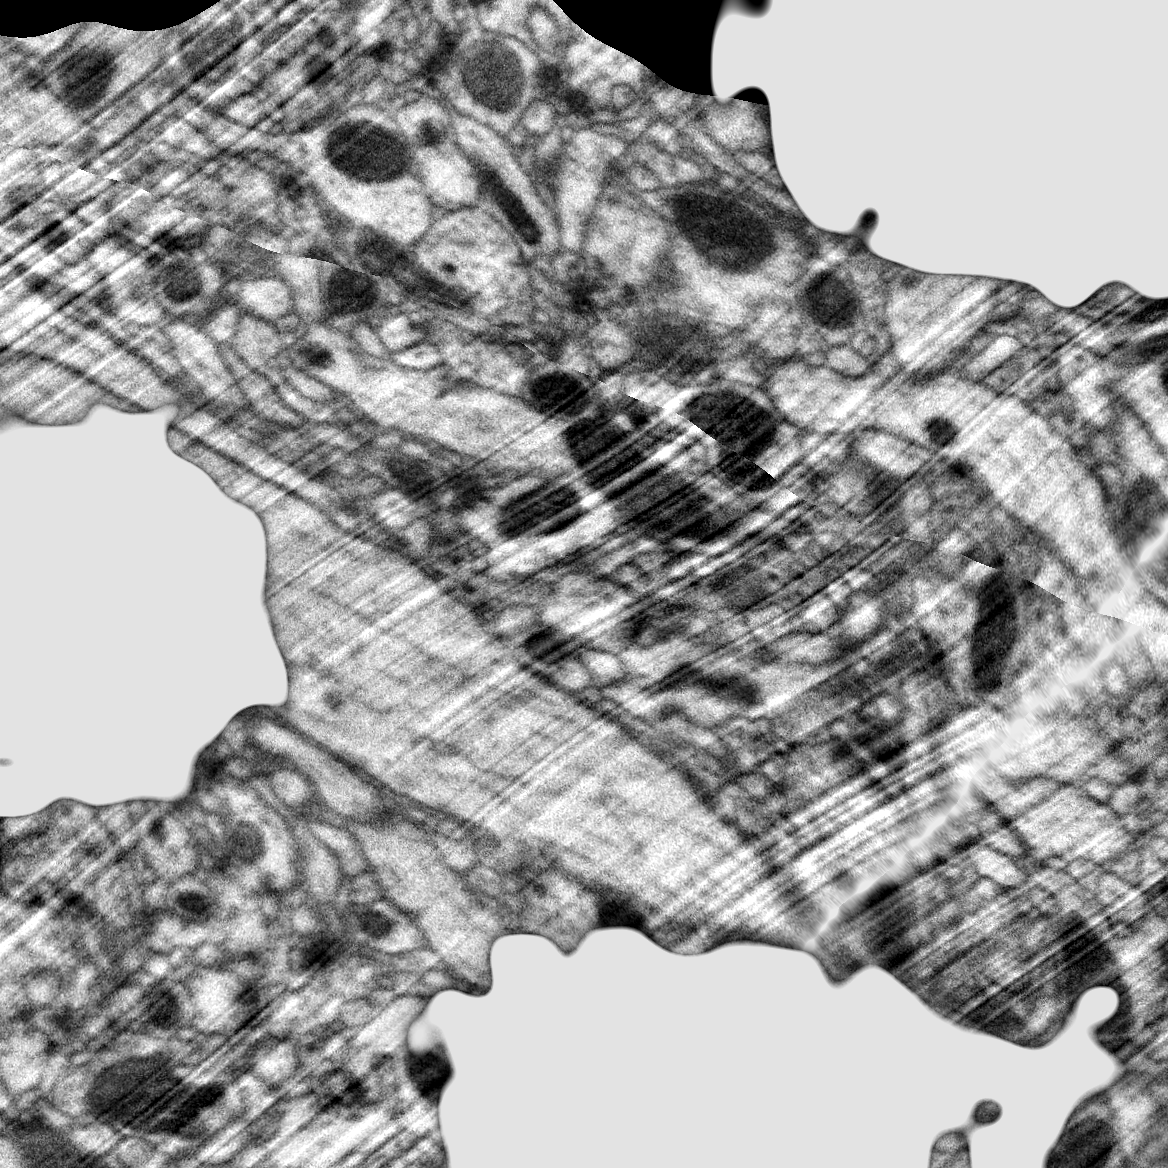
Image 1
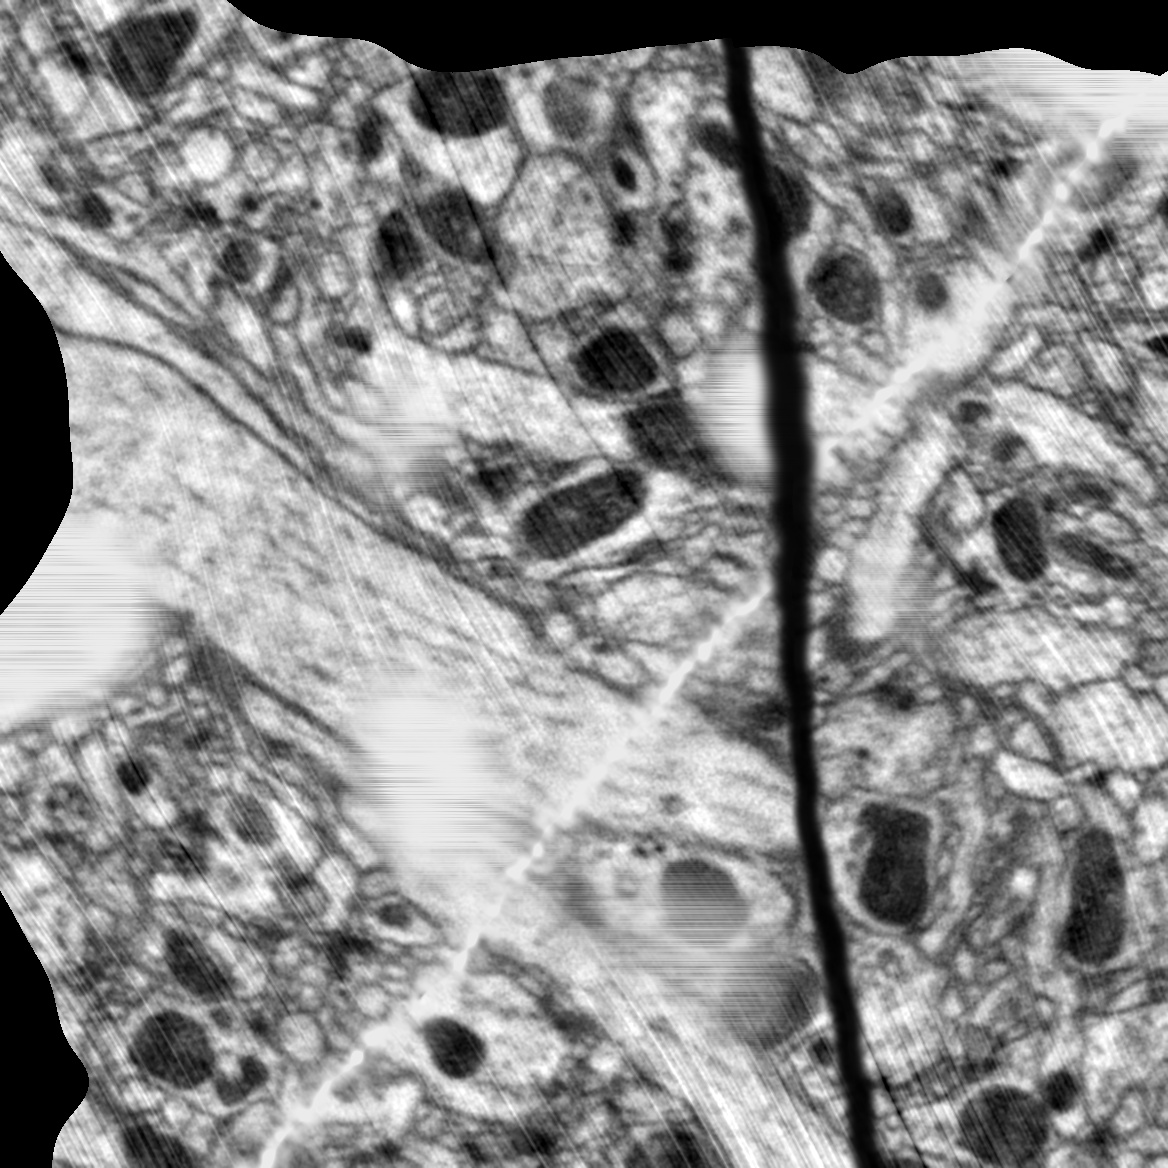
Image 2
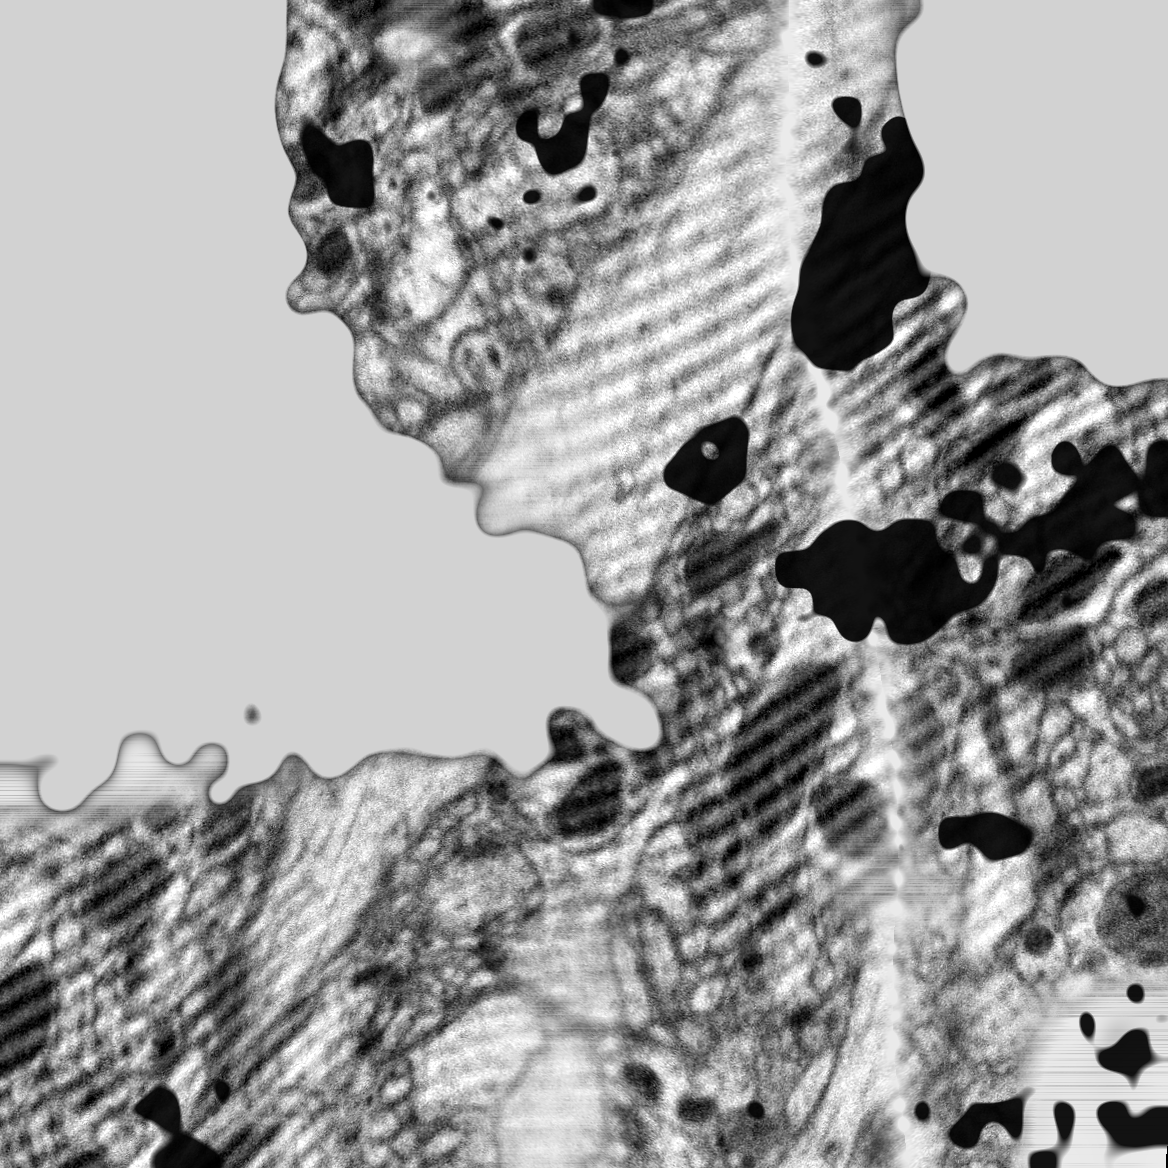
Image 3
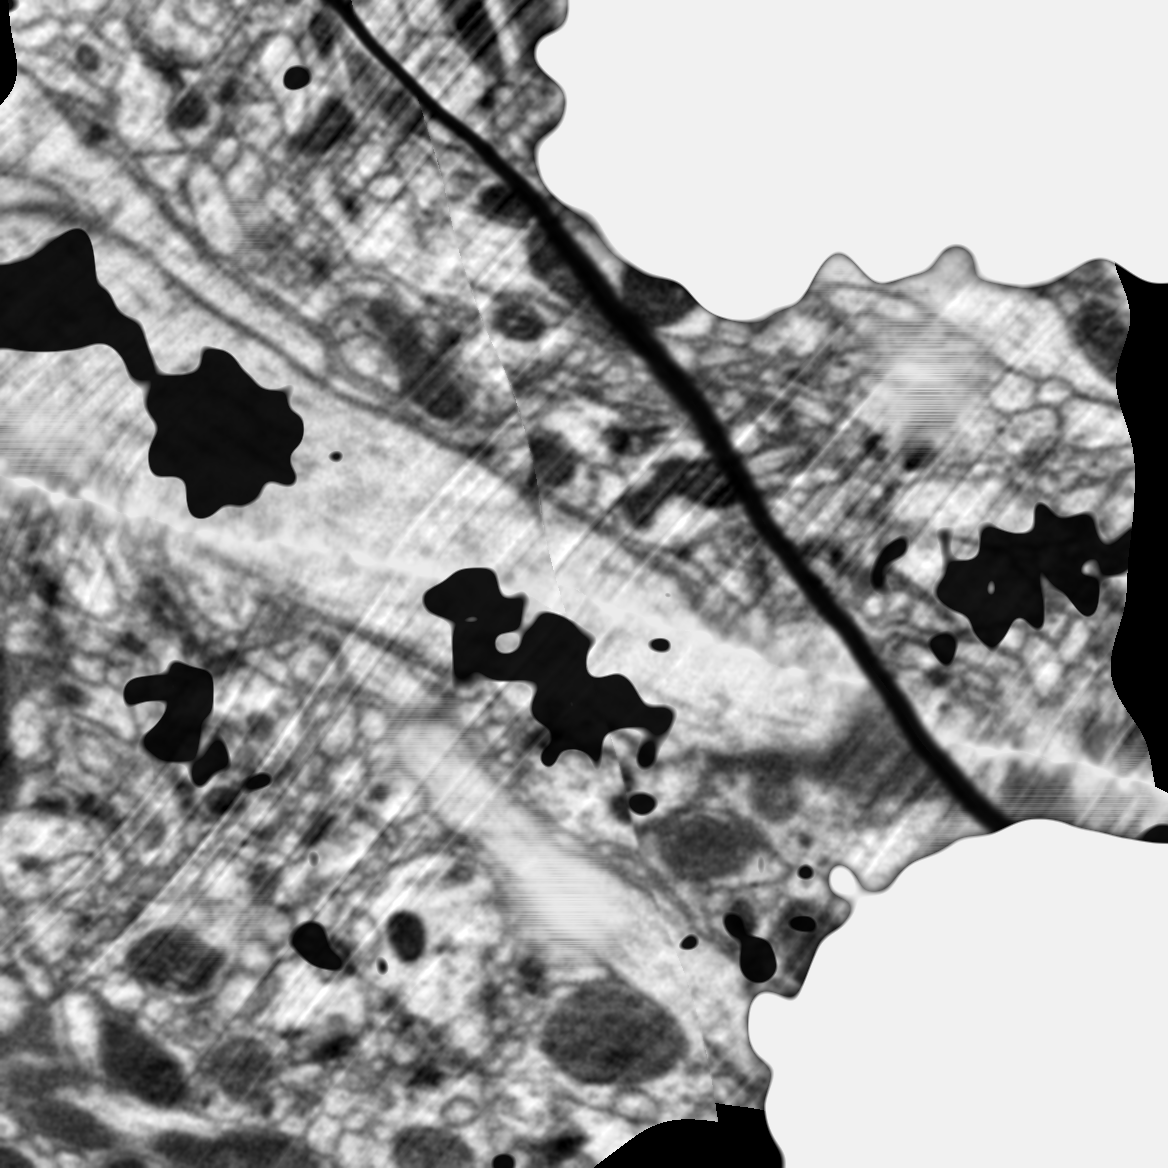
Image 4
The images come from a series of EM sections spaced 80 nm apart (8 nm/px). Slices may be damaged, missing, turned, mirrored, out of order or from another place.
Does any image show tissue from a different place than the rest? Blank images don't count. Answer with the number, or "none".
none

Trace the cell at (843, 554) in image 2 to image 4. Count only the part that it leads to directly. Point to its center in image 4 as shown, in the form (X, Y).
(746, 439)

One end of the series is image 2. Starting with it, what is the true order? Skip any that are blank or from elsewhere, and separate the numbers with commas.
2, 1, 4, 3

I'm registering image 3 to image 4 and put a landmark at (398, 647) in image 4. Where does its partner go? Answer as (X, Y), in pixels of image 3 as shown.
(487, 445)

